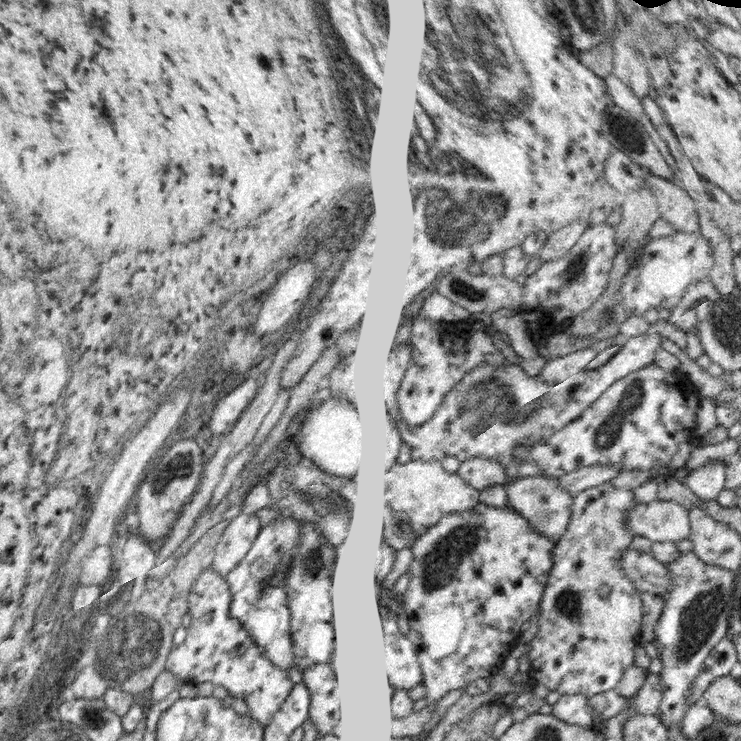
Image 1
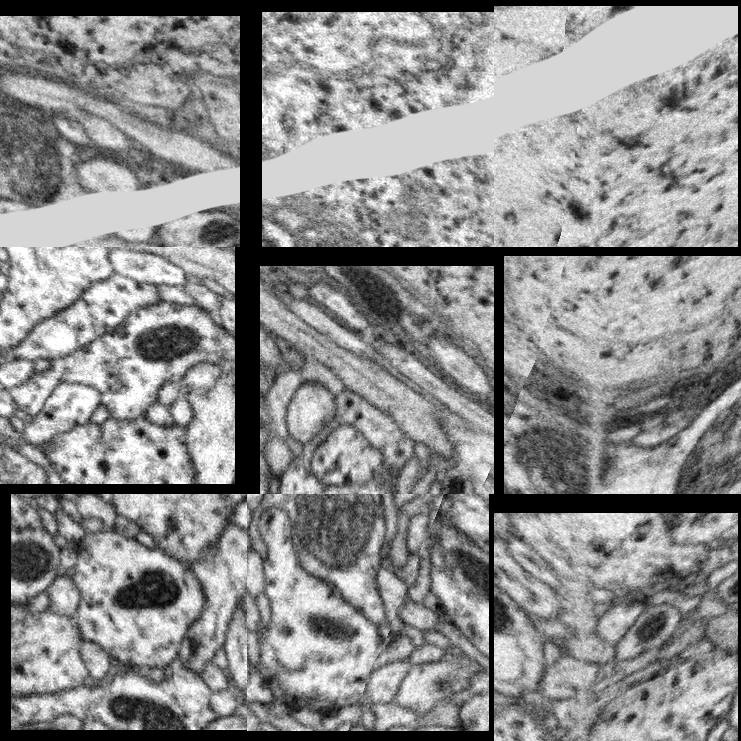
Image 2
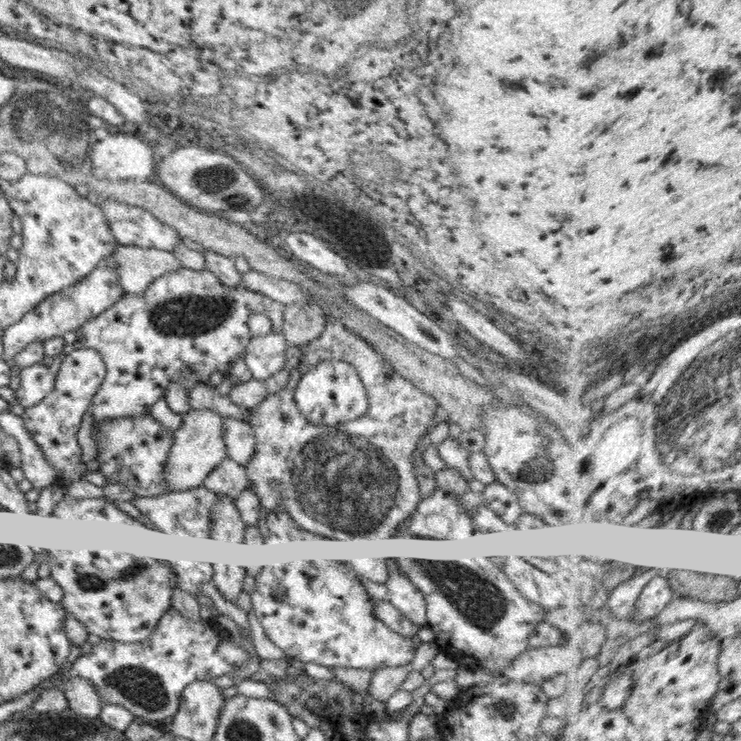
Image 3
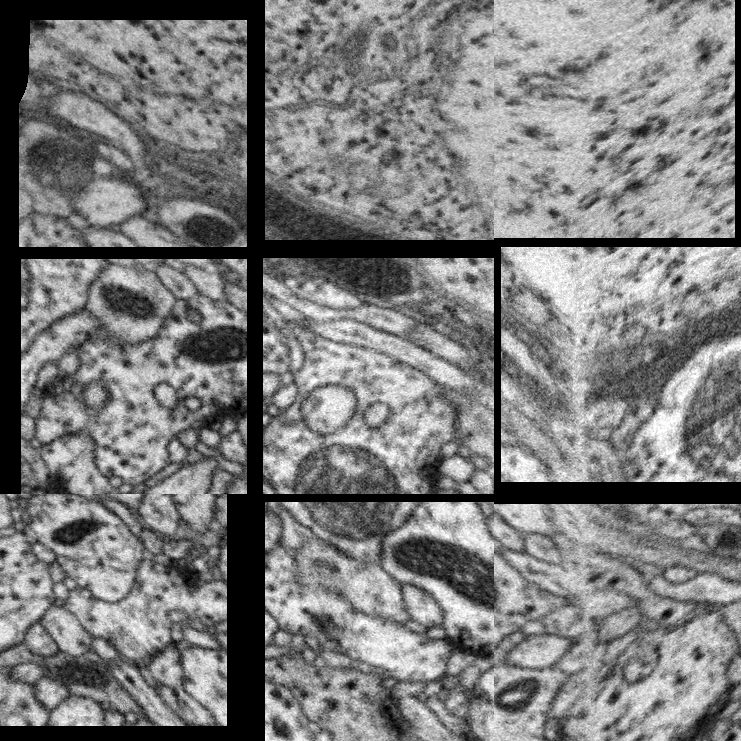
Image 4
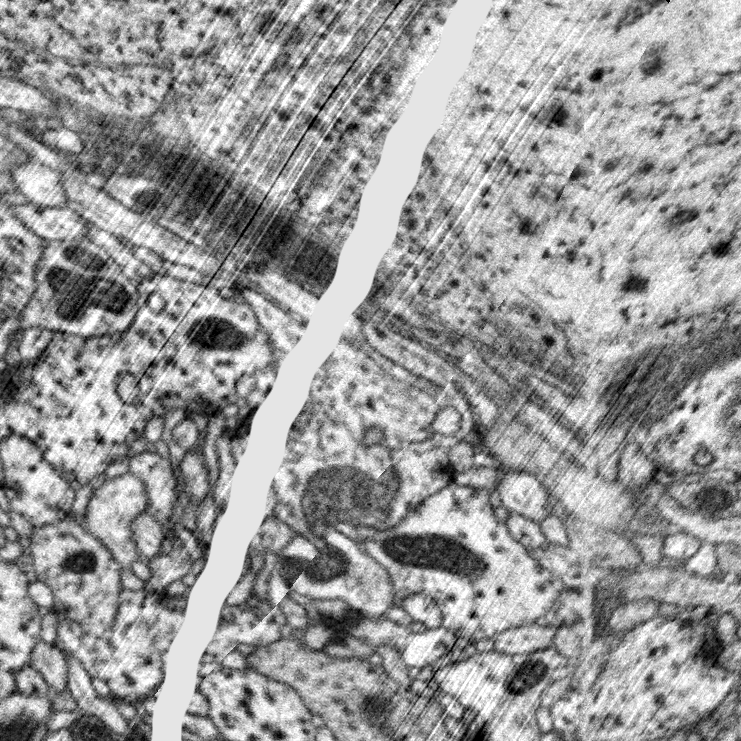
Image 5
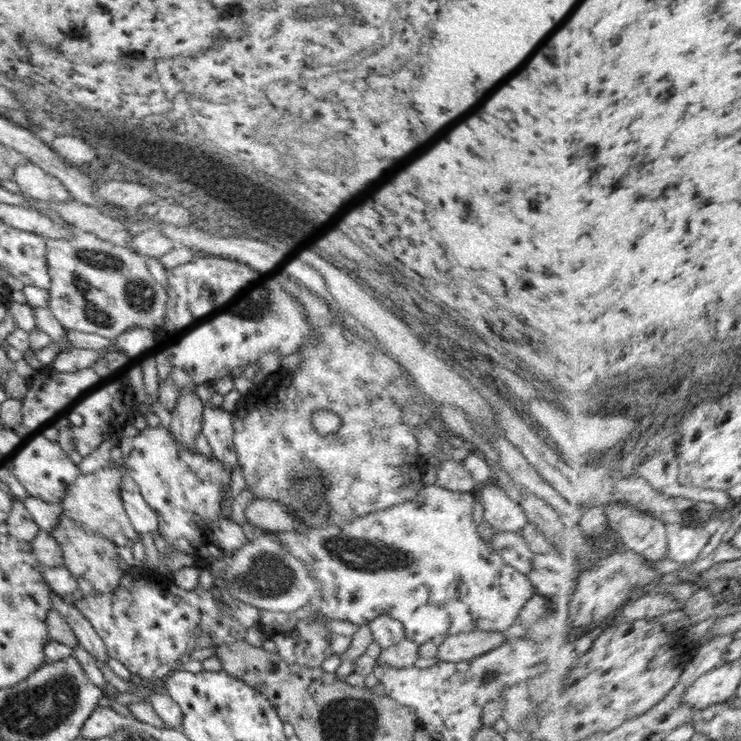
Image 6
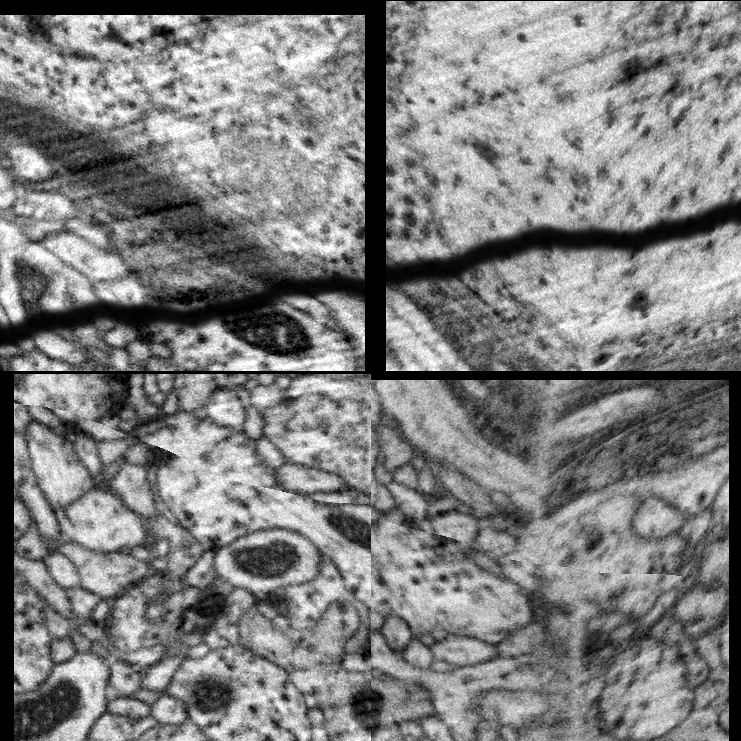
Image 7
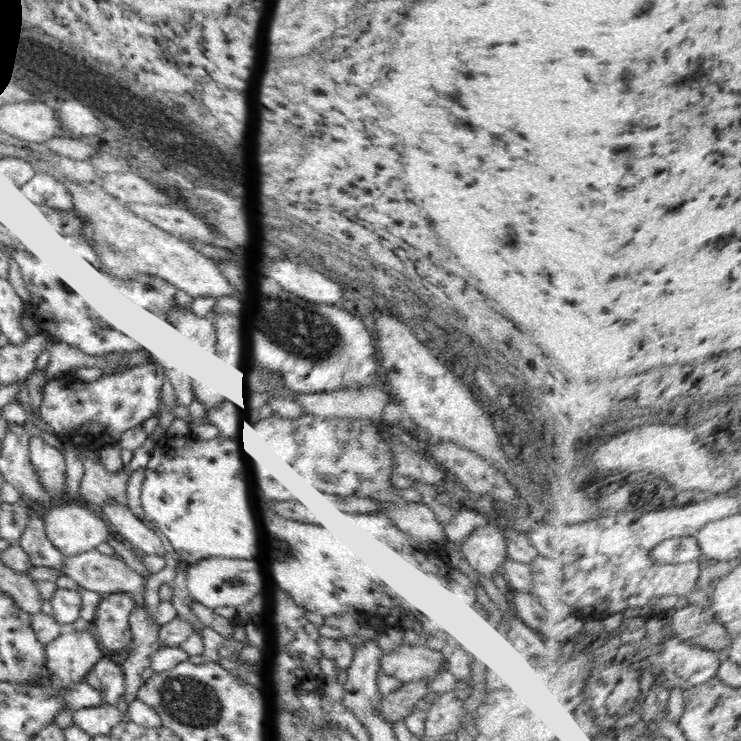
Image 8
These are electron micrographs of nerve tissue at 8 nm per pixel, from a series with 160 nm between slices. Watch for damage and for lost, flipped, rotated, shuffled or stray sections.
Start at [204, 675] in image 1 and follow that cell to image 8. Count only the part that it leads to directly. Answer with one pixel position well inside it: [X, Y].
[43, 190]

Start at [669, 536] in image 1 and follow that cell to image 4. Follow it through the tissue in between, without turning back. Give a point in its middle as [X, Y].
[195, 497]

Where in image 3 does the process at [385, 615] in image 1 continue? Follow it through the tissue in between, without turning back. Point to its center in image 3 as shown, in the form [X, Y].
[53, 422]

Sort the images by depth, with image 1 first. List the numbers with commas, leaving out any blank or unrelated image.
1, 2, 3, 4, 5, 6, 7, 8

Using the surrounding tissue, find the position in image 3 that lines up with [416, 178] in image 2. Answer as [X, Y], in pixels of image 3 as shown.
[392, 125]

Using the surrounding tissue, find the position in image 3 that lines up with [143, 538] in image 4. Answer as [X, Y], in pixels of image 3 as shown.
[162, 576]

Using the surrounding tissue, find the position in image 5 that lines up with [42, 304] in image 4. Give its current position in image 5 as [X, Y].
[7, 293]

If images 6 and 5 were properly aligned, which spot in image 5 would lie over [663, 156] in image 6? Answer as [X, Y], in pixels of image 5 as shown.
[698, 162]

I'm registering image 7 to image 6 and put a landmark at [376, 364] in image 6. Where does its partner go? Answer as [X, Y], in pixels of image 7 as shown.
[396, 366]

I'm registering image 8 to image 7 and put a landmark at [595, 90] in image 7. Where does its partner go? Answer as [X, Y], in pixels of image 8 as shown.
[611, 96]

